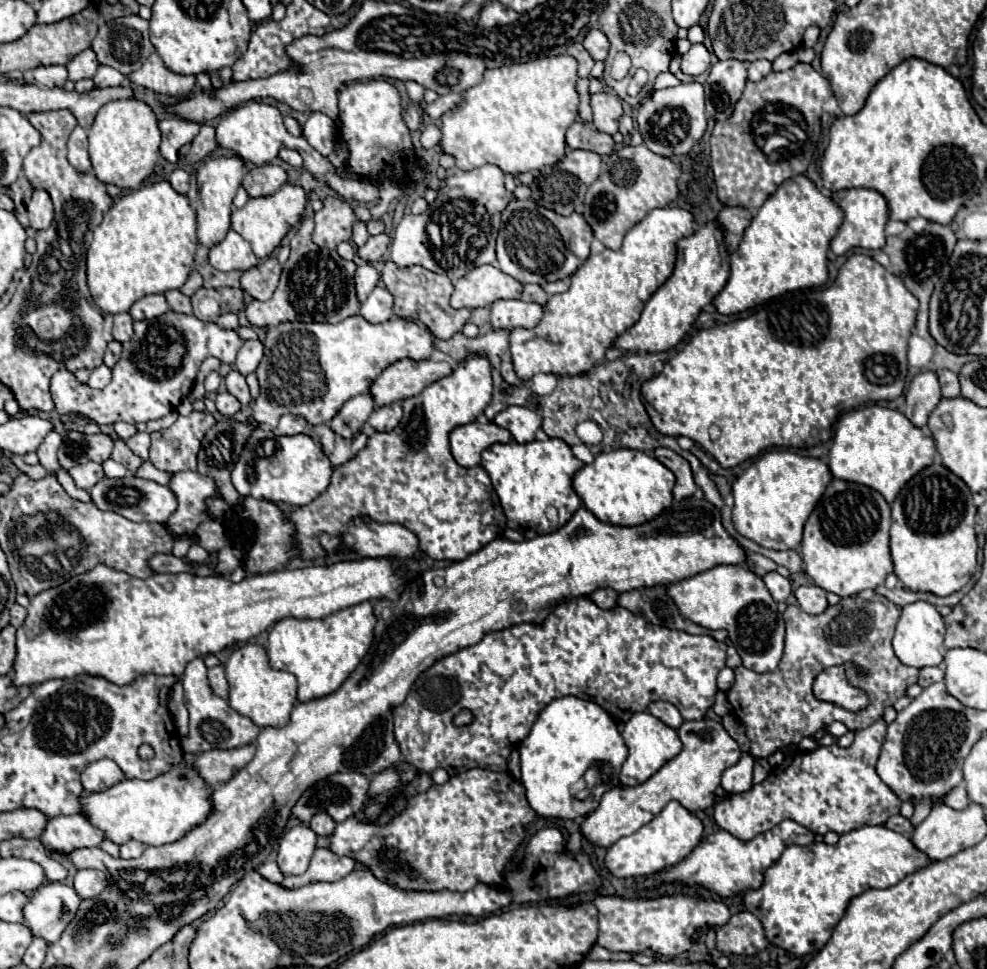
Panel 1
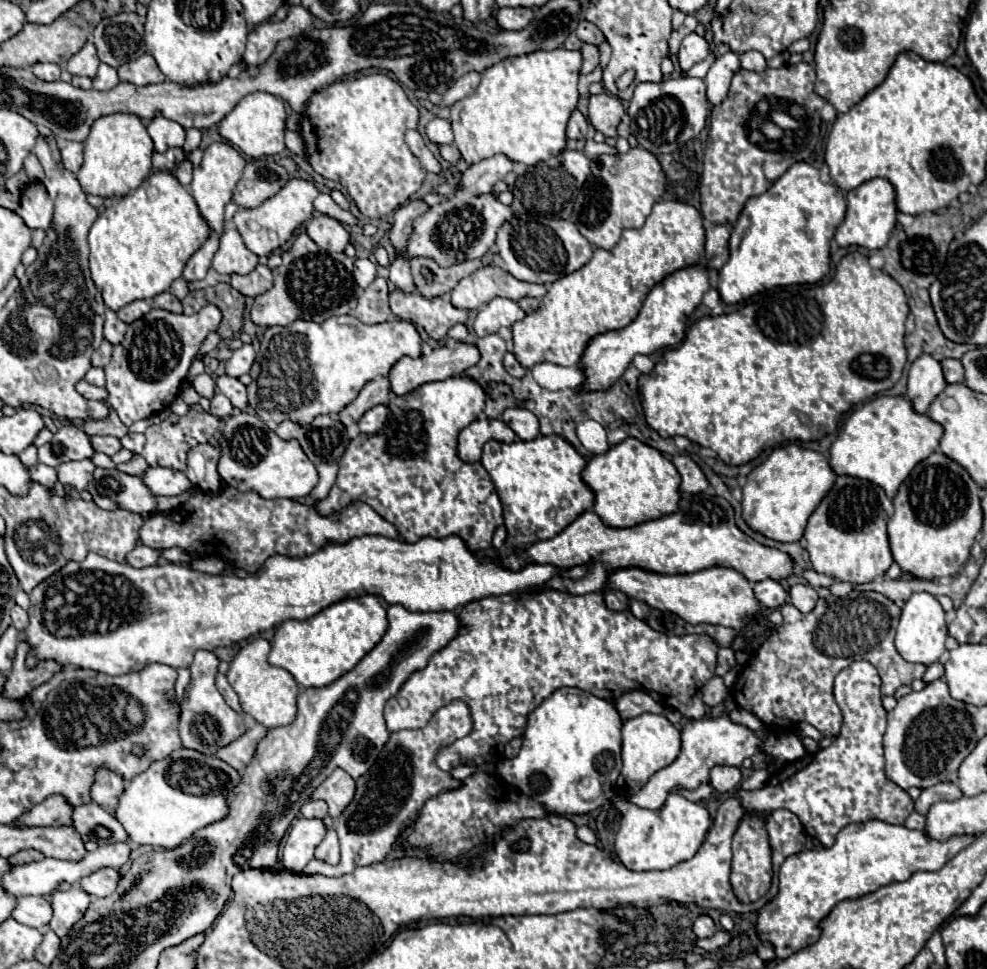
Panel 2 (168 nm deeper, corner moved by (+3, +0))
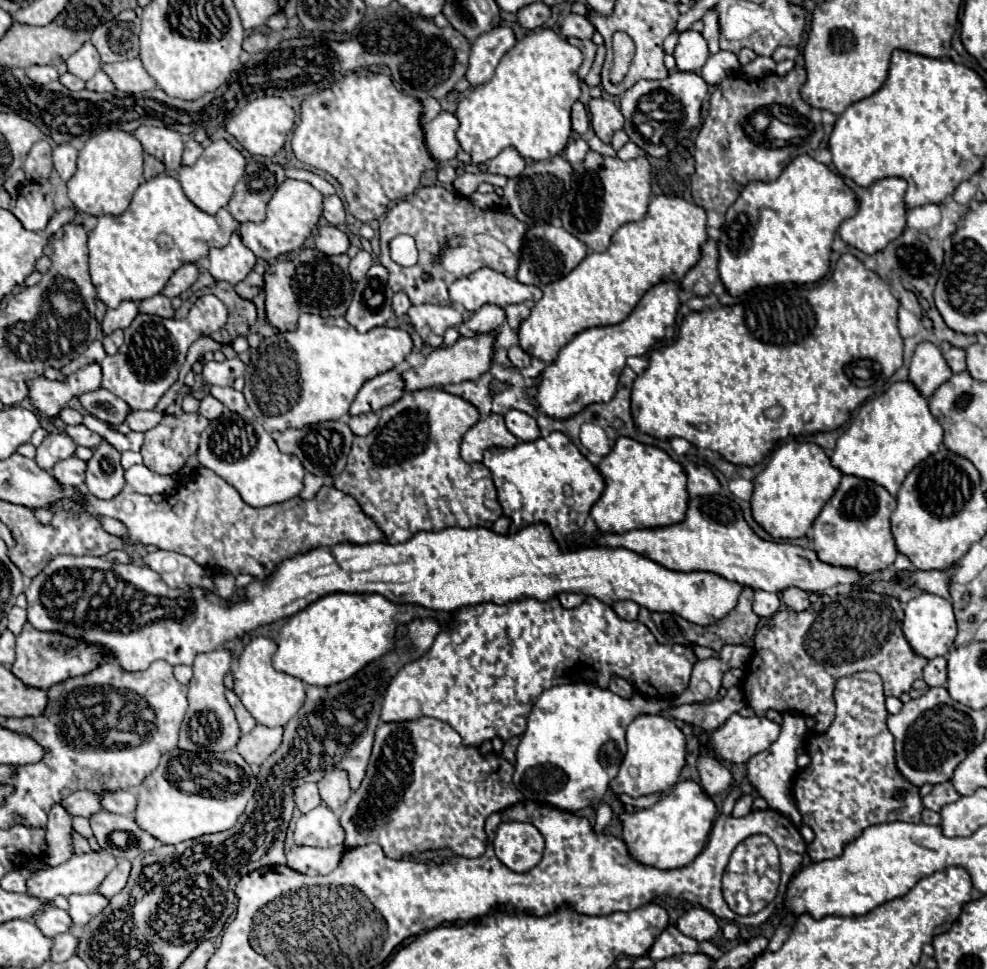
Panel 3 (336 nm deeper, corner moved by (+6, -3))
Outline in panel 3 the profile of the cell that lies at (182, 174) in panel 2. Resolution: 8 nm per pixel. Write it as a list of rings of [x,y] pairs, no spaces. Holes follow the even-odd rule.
[[[188,139],[186,143],[184,143],[184,155],[182,155],[182,165],[194,165],[196,163],[196,159],[202,155],[202,145],[198,143],[198,141],[194,141],[194,139]]]

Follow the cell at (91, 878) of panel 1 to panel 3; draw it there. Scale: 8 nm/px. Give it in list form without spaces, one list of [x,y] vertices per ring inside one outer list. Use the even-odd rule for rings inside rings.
[[[128,859],[120,861],[120,863],[108,873],[108,877],[104,879],[104,883],[100,885],[98,891],[100,891],[104,897],[114,897],[116,893],[120,893],[120,891],[126,887],[130,869],[132,869],[132,863],[130,863]]]

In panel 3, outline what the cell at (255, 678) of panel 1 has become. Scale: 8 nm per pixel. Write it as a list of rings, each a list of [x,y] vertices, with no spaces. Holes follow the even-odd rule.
[[[254,637],[246,645],[244,653],[238,659],[238,667],[234,669],[234,693],[252,713],[252,717],[266,727],[284,727],[300,711],[306,697],[304,681],[286,673],[278,673],[272,667],[272,655],[276,653],[276,649],[278,645],[270,637]]]

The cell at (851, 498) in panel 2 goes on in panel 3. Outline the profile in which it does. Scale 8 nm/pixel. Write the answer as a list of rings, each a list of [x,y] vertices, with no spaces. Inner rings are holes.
[[[844,475],[840,487],[824,505],[810,531],[814,551],[820,561],[840,567],[854,567],[866,575],[890,567],[898,555],[890,531],[890,515],[894,509],[896,499],[882,485],[854,475]]]

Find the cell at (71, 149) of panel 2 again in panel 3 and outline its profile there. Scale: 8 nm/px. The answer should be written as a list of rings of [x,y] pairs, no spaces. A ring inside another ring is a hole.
[[[62,143],[62,145],[54,147],[52,163],[54,163],[54,169],[58,171],[58,175],[64,181],[68,181],[76,171],[76,157],[78,157],[78,151],[68,143]]]

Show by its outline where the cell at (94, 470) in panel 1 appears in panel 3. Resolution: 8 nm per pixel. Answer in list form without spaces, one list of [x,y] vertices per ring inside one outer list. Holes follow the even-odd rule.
[[[68,457],[58,461],[52,467],[52,475],[62,483],[62,485],[82,485],[84,483],[84,469],[86,463],[78,457]]]

